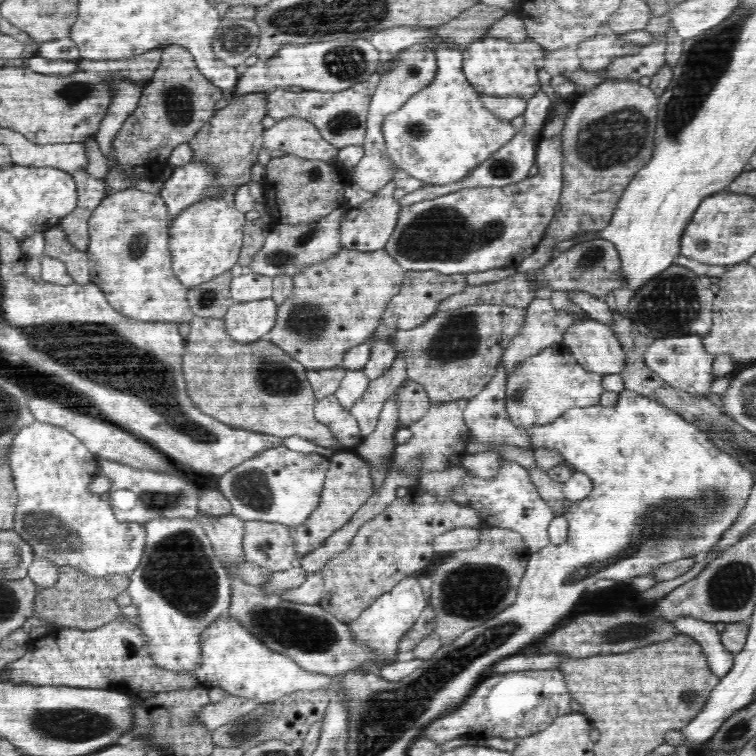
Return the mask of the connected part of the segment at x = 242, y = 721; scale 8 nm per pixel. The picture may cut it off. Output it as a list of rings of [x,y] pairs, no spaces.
[[[314,689],[313,691],[296,691],[289,695],[281,696],[272,702],[260,703],[248,714],[243,714],[231,720],[224,726],[219,726],[211,731],[213,744],[224,748],[240,748],[247,751],[254,745],[270,738],[278,740],[292,740],[296,736],[306,736],[310,727],[324,717],[326,708],[330,702],[330,691],[328,689]]]

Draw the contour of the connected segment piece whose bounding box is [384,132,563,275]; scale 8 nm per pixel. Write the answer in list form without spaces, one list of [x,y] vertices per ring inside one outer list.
[[[561,132],[549,139],[541,138],[535,166],[539,168],[536,176],[508,186],[465,188],[432,200],[402,205],[396,228],[384,249],[405,271],[466,275],[491,268],[518,266],[534,254],[544,238],[561,197]]]

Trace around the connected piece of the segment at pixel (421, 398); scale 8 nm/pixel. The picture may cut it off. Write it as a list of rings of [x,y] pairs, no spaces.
[[[406,378],[395,392],[398,395],[398,426],[409,427],[413,422],[420,420],[430,408],[431,400],[425,388]]]

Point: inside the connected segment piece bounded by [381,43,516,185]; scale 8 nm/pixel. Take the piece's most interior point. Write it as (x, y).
(441, 134)

